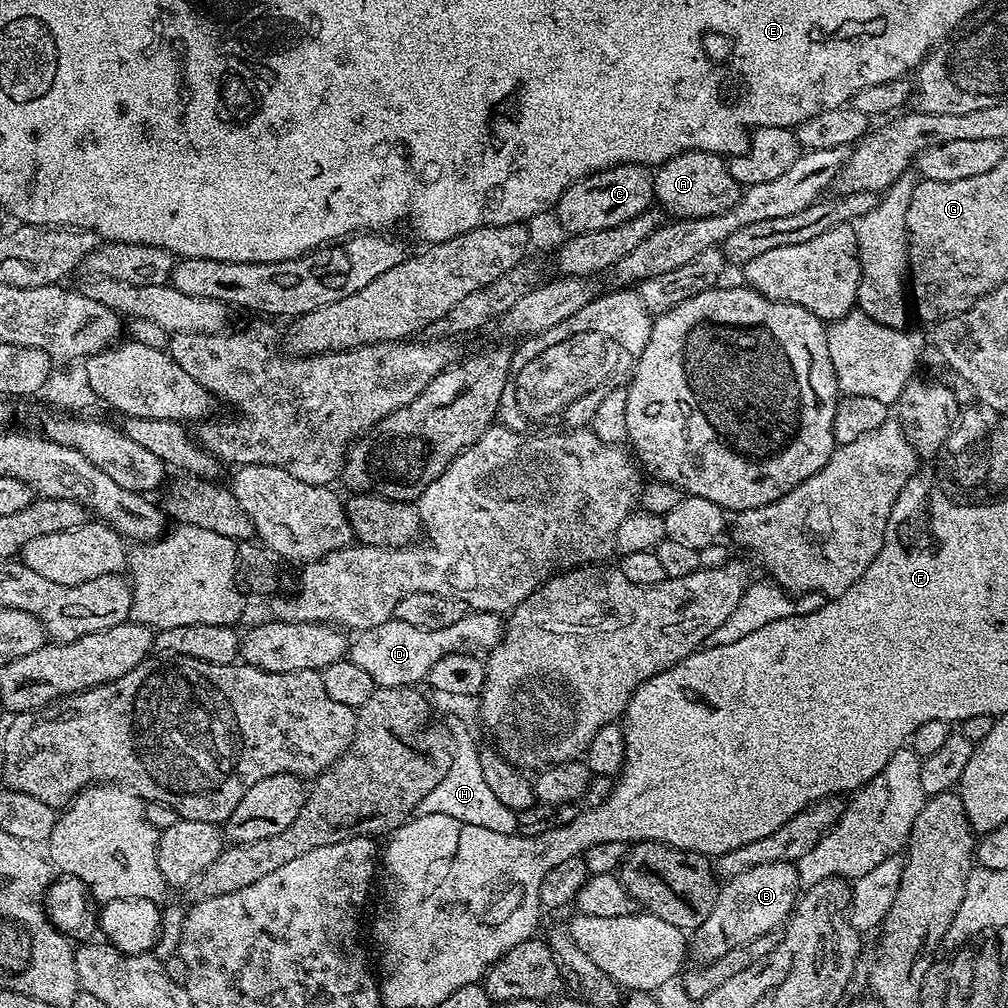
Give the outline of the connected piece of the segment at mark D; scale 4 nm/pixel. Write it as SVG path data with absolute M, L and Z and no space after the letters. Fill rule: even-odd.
M469 610L462 618L458 618L458 622L454 622L454 626L446 626L446 630L422 630L393 618L382 622L382 626L370 626L356 632L348 645L347 659L353 660L362 670L367 670L378 688L407 688L427 681L434 662L446 654L491 652L498 646L505 631L505 621L498 612Z

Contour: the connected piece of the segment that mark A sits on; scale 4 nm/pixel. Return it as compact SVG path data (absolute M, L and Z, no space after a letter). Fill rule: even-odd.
M683 152L667 160L655 169L652 190L657 205L668 216L681 220L693 220L699 216L722 214L738 202L742 185L730 174L728 160L717 152Z

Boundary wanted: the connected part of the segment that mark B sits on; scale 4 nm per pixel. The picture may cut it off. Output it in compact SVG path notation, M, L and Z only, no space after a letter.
M788 862L759 864L750 871L729 877L721 885L709 917L700 927L693 929L690 938L691 959L696 959L693 960L696 962L711 962L722 958L726 950L734 950L738 946L749 944L762 934L777 931L791 916L799 894L798 869Z

